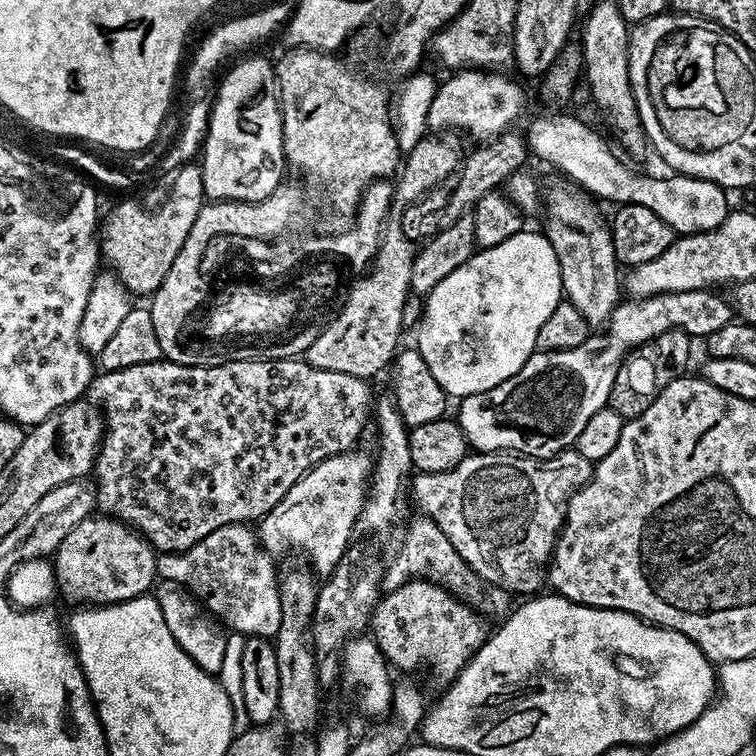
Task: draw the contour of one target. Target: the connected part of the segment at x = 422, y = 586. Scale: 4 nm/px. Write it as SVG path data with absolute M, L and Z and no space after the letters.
M421 578L401 583L389 596L381 595L373 608L370 635L393 669L416 672L425 668L440 686L447 686L484 645L490 628L484 625L485 617L475 607L457 599L442 585Z

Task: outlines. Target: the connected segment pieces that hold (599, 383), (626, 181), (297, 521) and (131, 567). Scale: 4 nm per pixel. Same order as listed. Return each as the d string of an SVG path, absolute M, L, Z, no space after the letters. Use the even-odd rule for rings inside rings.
M699 288L685 292L663 292L645 300L628 298L617 304L603 331L589 335L588 340L582 342L582 346L574 346L561 352L533 352L532 357L522 366L522 370L506 378L506 382L485 392L463 397L459 401L458 423L462 434L468 439L469 449L497 454L511 450L521 456L530 456L533 460L548 460L559 452L568 451L575 445L578 434L582 434L586 422L590 422L590 418L594 418L598 410L608 407L614 378L629 353L658 334L666 334L666 330L677 328L687 336L706 338L714 334L714 330L722 330L722 326L733 323L733 305L727 299L724 301L716 292L719 291Z
M548 116L544 120L544 132L528 132L526 136L527 147L533 157L545 160L548 164L553 164L564 176L569 176L571 183L577 189L583 190L597 201L605 202L609 200L612 206L621 204L637 204L646 206L646 210L654 210L666 226L672 228L673 233L681 236L698 234L699 232L709 232L718 226L728 217L730 205L728 205L729 193L721 188L719 184L703 180L697 176L681 176L672 174L668 176L639 176L636 172L631 172L622 161L618 160L614 153L608 149L607 144L600 138L599 134L588 125L583 124L576 116Z
M351 451L340 453L339 456L327 456L312 468L286 494L272 507L269 512L259 521L258 539L260 547L273 557L279 558L283 552L291 548L297 548L300 552L308 552L312 559L310 568L317 577L326 578L338 566L342 554L350 547L348 540L354 536L356 519L363 510L366 489L370 483L370 460L364 456L352 456Z
M93 514L74 526L54 553L56 586L76 606L120 604L145 595L157 583L157 555L136 529L111 516Z

